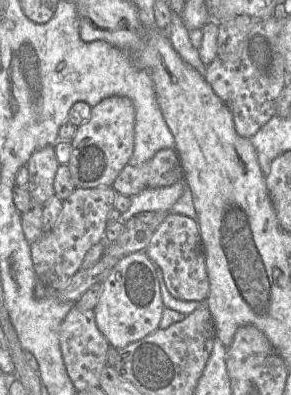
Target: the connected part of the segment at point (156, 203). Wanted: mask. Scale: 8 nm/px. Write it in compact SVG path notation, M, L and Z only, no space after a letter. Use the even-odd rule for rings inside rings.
M181 180L171 186L145 189L137 195L132 196L129 209L120 215L120 219L118 221L126 224L134 215L147 211L163 211L184 215L193 219L198 224L198 216L195 211L192 193L184 180Z

